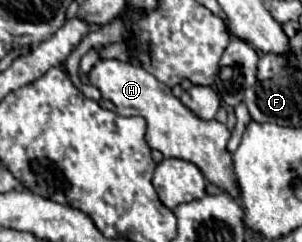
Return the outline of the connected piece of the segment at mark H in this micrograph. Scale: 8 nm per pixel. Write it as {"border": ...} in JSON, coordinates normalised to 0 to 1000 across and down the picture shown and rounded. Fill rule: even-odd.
{"border":[[[328,244],[301,293],[288,302],[301,351],[315,351],[334,376],[334,401],[368,417],[381,434],[381,459],[394,475],[467,475],[487,500],[487,550],[480,583],[500,616],[520,616],[540,632],[540,649],[586,649],[613,657],[626,674],[646,674],[685,748],[705,764],[745,781],[772,814],[791,814],[785,798],[785,748],[772,723],[772,665],[765,632],[752,624],[758,541],[725,500],[672,500],[652,475],[639,475],[573,384],[553,351],[520,335],[500,302],[467,285],[467,269],[447,260],[407,260],[387,244]]]}

